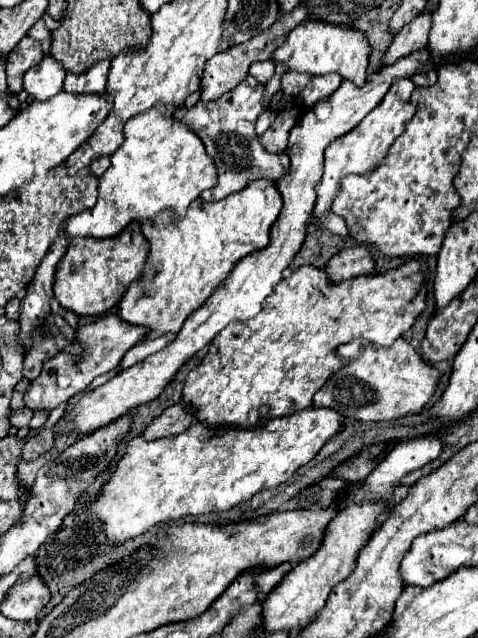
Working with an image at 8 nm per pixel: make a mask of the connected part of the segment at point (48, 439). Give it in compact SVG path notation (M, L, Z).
M44 427L38 435L34 435L32 439L28 439L24 443L22 457L24 457L24 461L34 461L40 455L44 455L52 445L54 445L54 433L50 427Z

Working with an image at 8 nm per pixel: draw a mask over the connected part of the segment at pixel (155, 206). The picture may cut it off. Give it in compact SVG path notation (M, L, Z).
M150 109L146 113L140 113L132 117L126 127L124 127L124 143L120 149L110 157L110 167L106 173L100 177L98 185L98 201L90 211L78 213L70 217L64 225L64 233L68 239L78 239L78 237L92 237L92 239L108 239L116 237L118 233L124 231L132 221L144 221L156 217L160 211L172 209L174 215L180 219L184 217L186 209L198 195L206 189L216 187L216 167L208 159L202 141L180 121L172 117L164 117L160 111Z

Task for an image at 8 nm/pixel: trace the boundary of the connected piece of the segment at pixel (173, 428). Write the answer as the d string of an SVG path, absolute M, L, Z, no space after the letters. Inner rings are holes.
M178 403L174 407L168 407L150 425L146 425L146 429L142 431L142 437L146 441L154 441L154 439L178 435L178 433L184 433L190 427L190 423L192 423L192 415L184 409L184 405Z

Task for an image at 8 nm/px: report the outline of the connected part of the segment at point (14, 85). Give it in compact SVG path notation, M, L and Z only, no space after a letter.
M24 37L6 57L6 73L8 73L8 91L20 93L22 91L22 77L28 69L36 67L42 61L44 53L40 43L30 37Z

